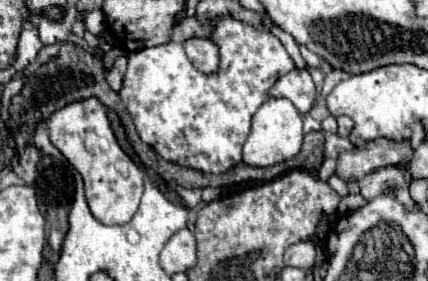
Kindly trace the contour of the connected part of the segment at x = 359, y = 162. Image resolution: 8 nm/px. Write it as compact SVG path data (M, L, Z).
M376 138L366 142L362 148L346 150L338 156L336 174L342 180L358 180L376 168L398 168L404 172L404 182L410 186L412 178L406 172L412 160L412 146L410 140L390 140L390 138Z

